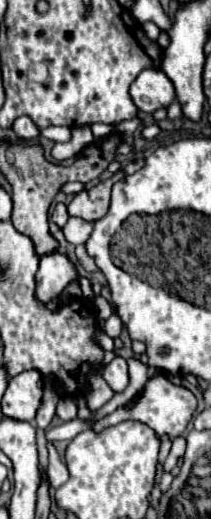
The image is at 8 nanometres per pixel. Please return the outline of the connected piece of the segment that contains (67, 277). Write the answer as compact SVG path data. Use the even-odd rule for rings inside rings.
M57 251L41 257L37 271L37 299L43 303L55 299L75 277L77 269L65 253Z

